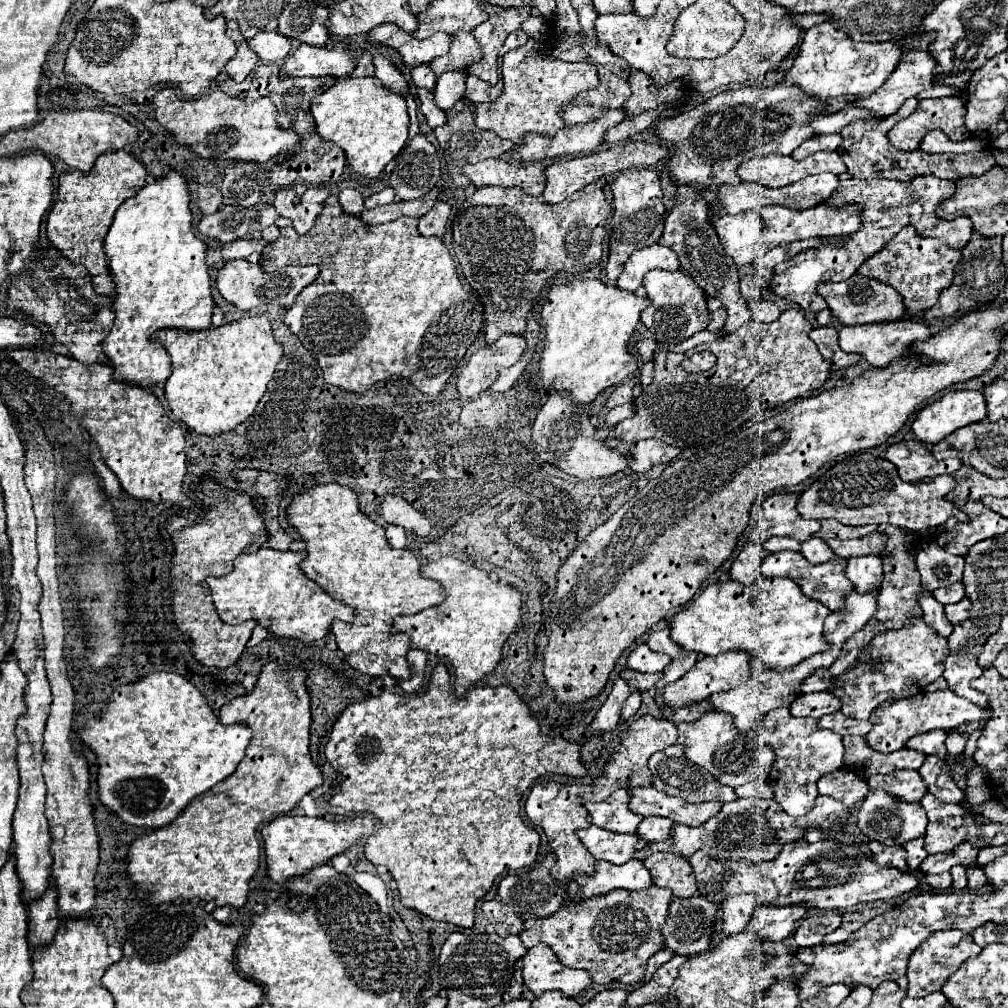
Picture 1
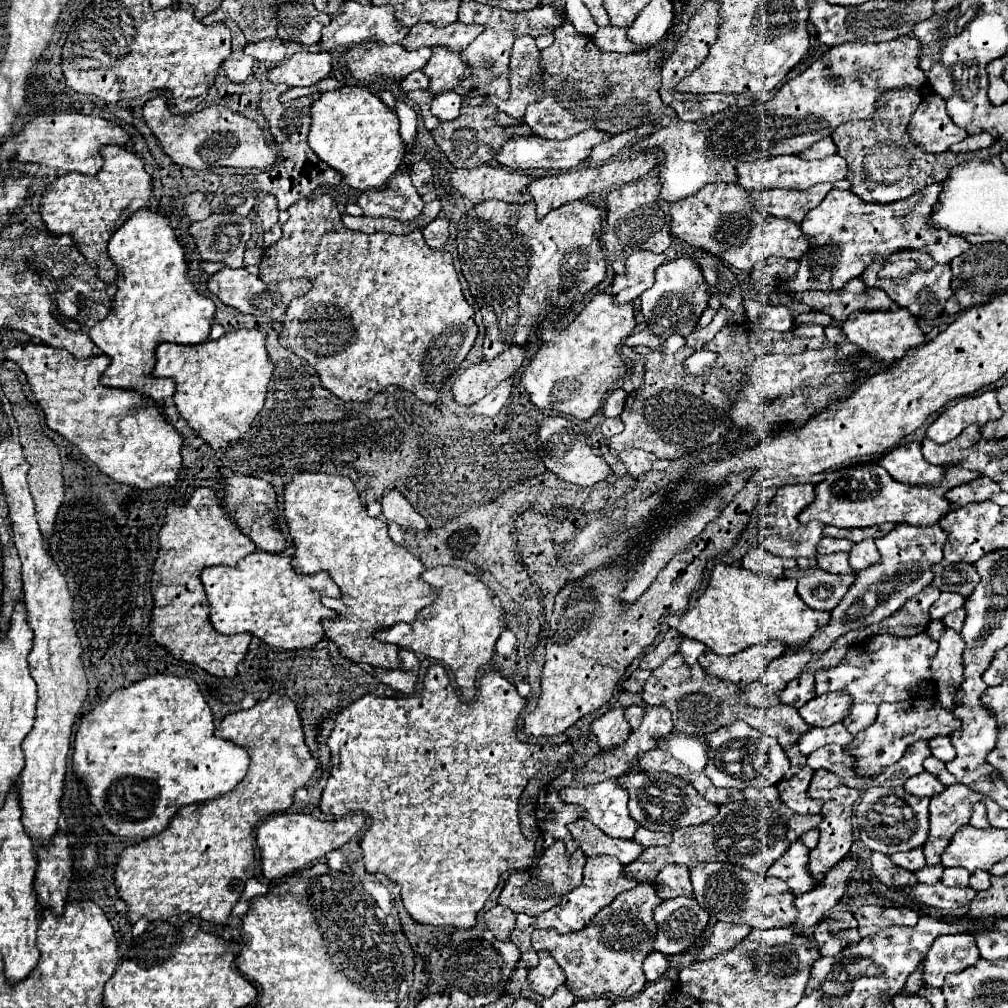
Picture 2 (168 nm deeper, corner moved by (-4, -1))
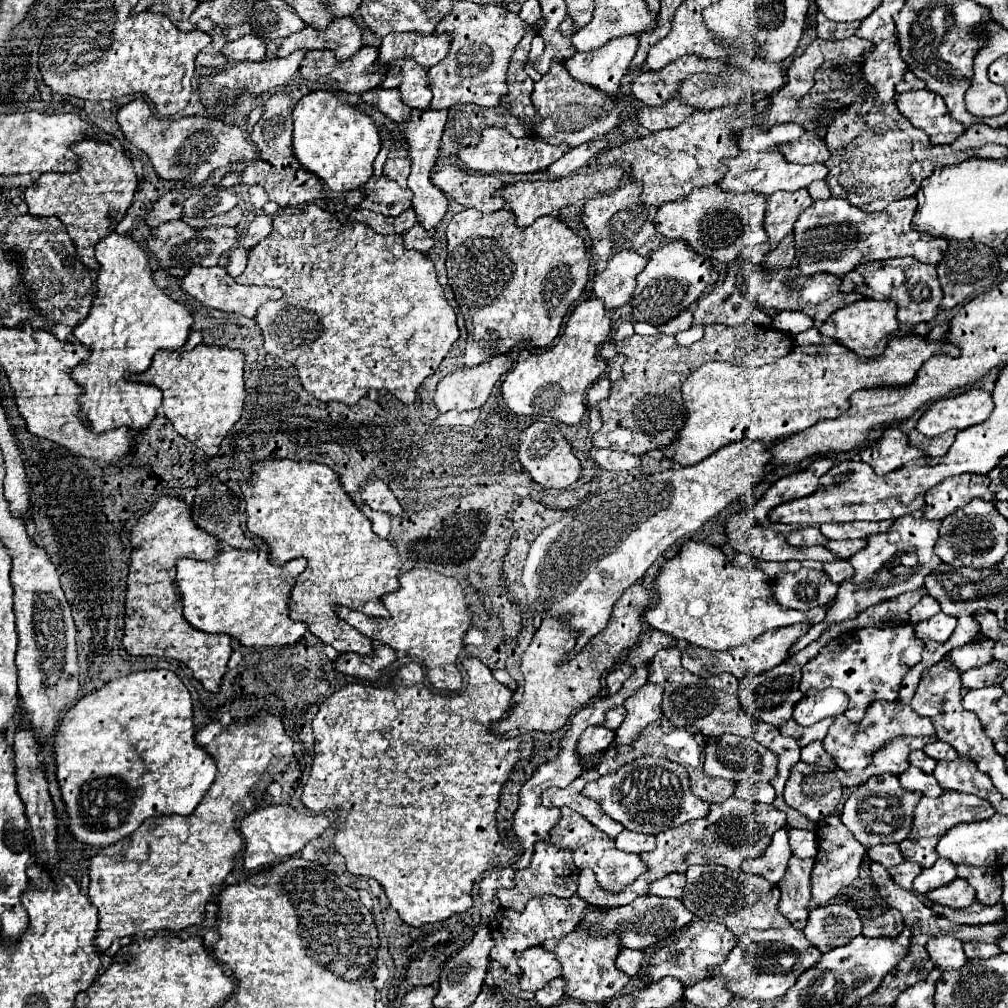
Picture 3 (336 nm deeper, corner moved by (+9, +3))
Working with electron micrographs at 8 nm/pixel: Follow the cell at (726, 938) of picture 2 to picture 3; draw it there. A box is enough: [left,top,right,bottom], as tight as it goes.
[641,922,737,986]

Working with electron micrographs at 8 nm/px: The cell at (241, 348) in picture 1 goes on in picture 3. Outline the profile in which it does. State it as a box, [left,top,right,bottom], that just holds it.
[131,344,245,456]

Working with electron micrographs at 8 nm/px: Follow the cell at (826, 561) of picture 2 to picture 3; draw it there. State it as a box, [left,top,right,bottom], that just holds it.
[823,560,855,584]

